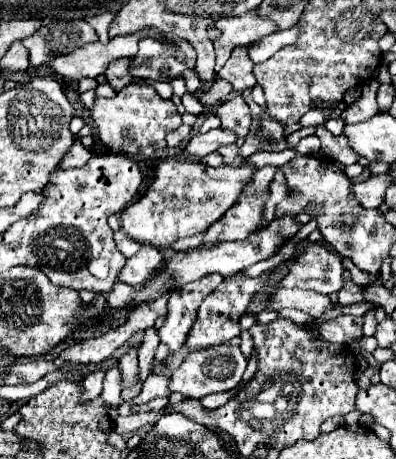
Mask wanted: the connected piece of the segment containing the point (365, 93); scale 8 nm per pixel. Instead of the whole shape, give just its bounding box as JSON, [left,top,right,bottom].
[342,80,380,124]

